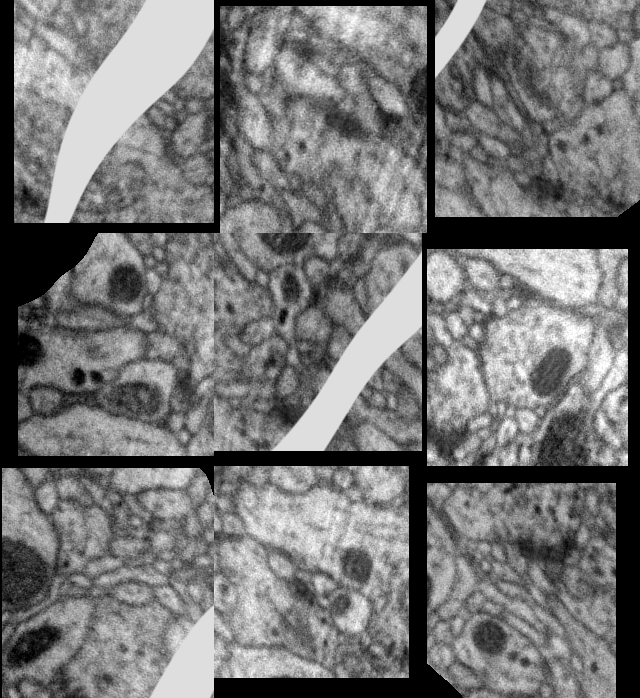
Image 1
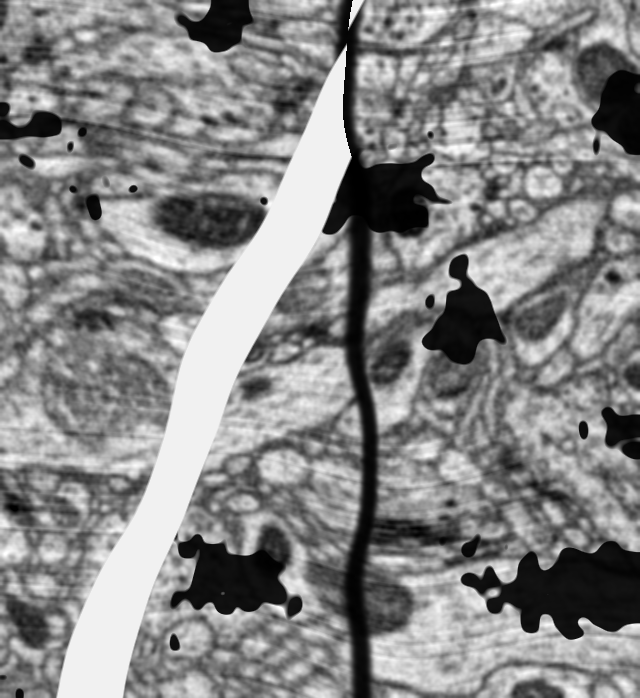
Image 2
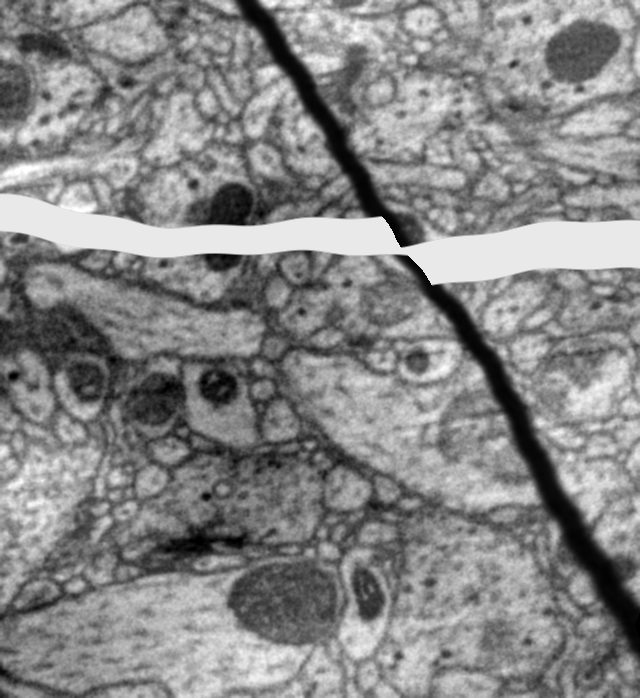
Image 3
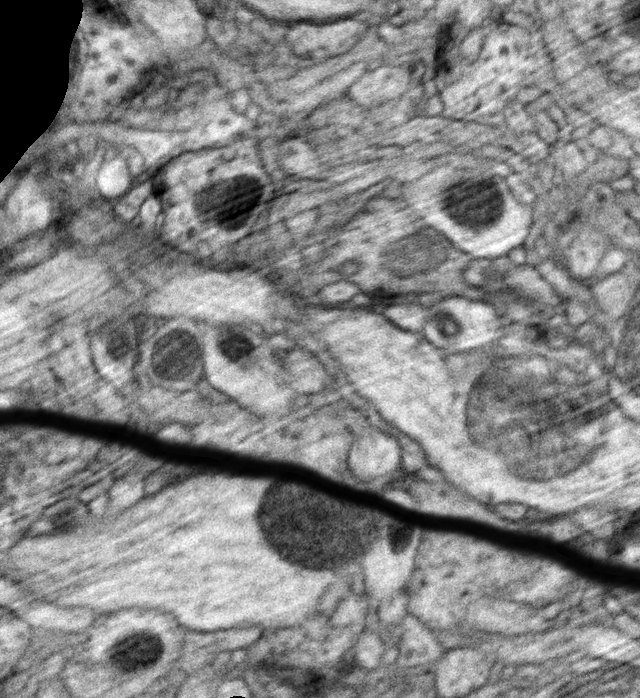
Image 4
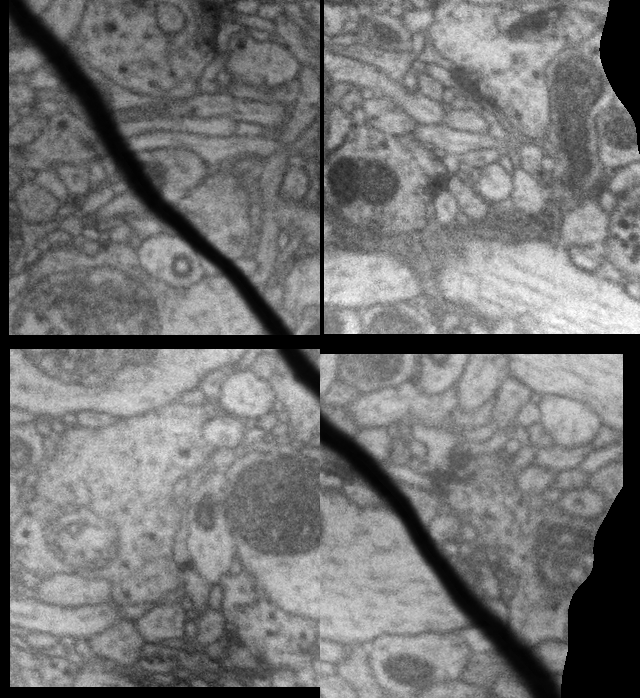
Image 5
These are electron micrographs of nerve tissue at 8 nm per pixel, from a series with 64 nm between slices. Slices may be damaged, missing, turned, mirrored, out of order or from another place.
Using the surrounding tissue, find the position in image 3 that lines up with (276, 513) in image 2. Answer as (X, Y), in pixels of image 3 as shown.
(351, 538)

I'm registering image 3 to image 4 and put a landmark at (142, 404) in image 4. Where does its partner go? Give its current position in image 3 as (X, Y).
(117, 445)

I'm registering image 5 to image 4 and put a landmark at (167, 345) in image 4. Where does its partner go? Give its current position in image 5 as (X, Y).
(405, 327)

